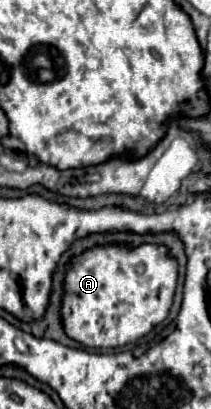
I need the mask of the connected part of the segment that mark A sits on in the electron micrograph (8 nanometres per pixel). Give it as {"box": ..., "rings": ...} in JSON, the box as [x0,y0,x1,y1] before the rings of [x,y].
{"box":[60,244,178,350],"rings":[[[126,244],[92,246],[66,264],[60,304],[62,328],[66,336],[80,342],[84,348],[109,350],[136,342],[168,316],[176,290],[176,280],[178,262],[162,244],[140,244],[136,248],[128,248]]]}

